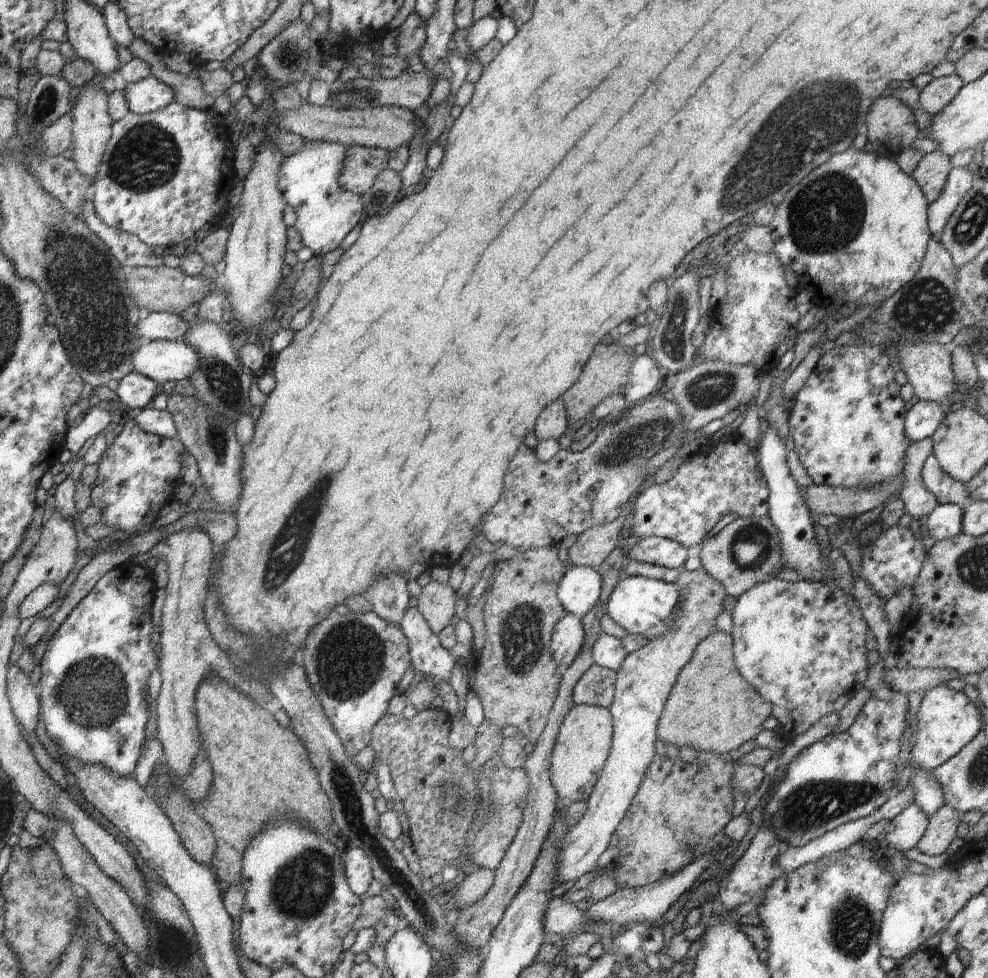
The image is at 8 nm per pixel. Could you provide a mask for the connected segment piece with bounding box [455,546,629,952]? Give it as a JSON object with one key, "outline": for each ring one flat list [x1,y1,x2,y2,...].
{"outline":[[616,547,608,556,597,566,596,571,602,577,603,583,599,601,582,617,581,625,585,632,585,639,574,662,569,667,562,669,561,683,556,700,553,702,546,726,540,733,535,742,533,751,527,755,524,770,529,776,529,793,527,796,527,805,523,810,523,821,519,826,513,841,510,843,508,850,505,852,503,859,496,869,494,869,495,879,492,888,478,902,467,906,459,912,458,919,455,924,457,934,457,942,460,941,469,947,485,950,488,945,489,938,492,936,493,930,500,922,504,911,508,908,511,900,518,894,520,887,526,882,528,875,534,868,536,859,540,854,544,841,551,831,555,813,557,812,556,804,559,801,557,792,550,780,551,754,558,733,558,728,562,726,564,717,568,711,575,705,573,701,573,690,576,683,582,678,582,675,594,664,593,646,599,639,599,634,603,632,601,629,601,618,607,613,607,602,609,596,620,582,620,570,625,568,629,556,622,547]]}

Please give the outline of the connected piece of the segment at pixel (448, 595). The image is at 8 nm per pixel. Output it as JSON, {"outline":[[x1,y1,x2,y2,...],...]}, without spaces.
{"outline":[[432,580,422,587,417,598,417,609,436,636,452,622,456,612,456,597,456,591,448,582,440,584]]}

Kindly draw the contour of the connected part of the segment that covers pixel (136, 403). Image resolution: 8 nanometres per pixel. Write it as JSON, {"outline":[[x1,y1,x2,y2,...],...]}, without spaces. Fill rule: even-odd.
{"outline":[[132,371,123,376,119,381,119,388,115,391,122,404,130,408,148,406,156,396,158,383,151,378,145,377,137,371]]}

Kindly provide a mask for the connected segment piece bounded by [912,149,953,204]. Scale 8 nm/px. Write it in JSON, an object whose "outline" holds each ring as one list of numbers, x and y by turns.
{"outline":[[938,149,925,153,916,165,912,178,923,191,928,204,932,204,940,196,952,167,950,157]]}

